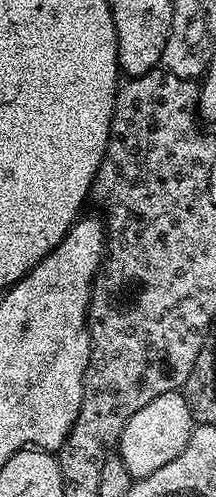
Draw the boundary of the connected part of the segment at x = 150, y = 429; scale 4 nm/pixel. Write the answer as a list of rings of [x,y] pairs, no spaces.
[[[181,391],[160,394],[160,398],[152,398],[148,406],[136,410],[122,431],[118,440],[116,455],[124,462],[128,474],[134,480],[148,478],[148,474],[156,474],[160,466],[168,466],[184,446],[188,446],[190,433],[196,425],[188,410],[188,402],[184,402]]]

